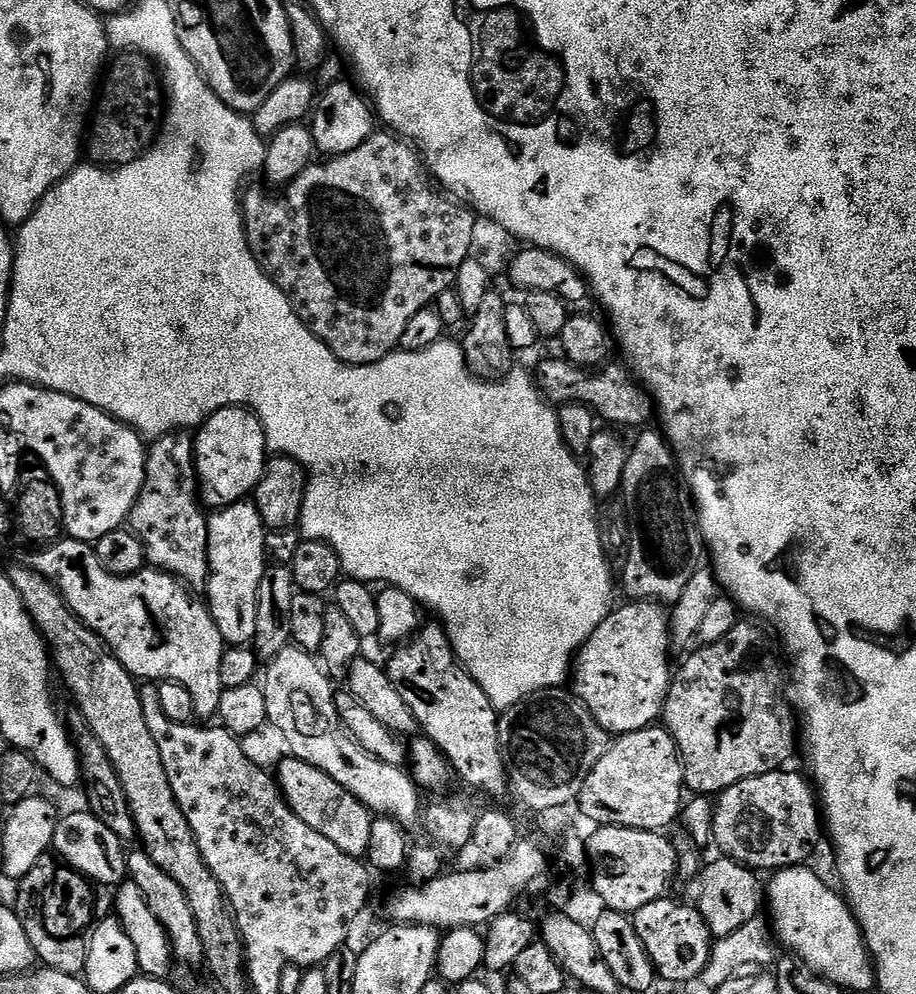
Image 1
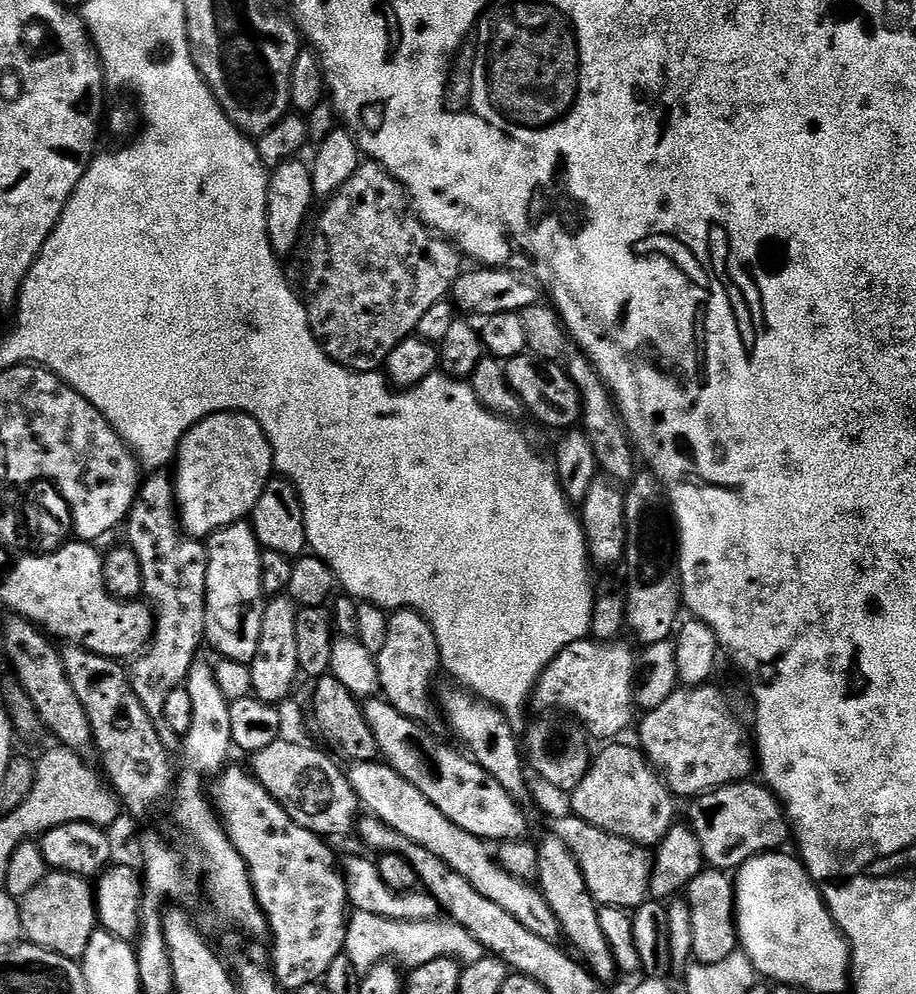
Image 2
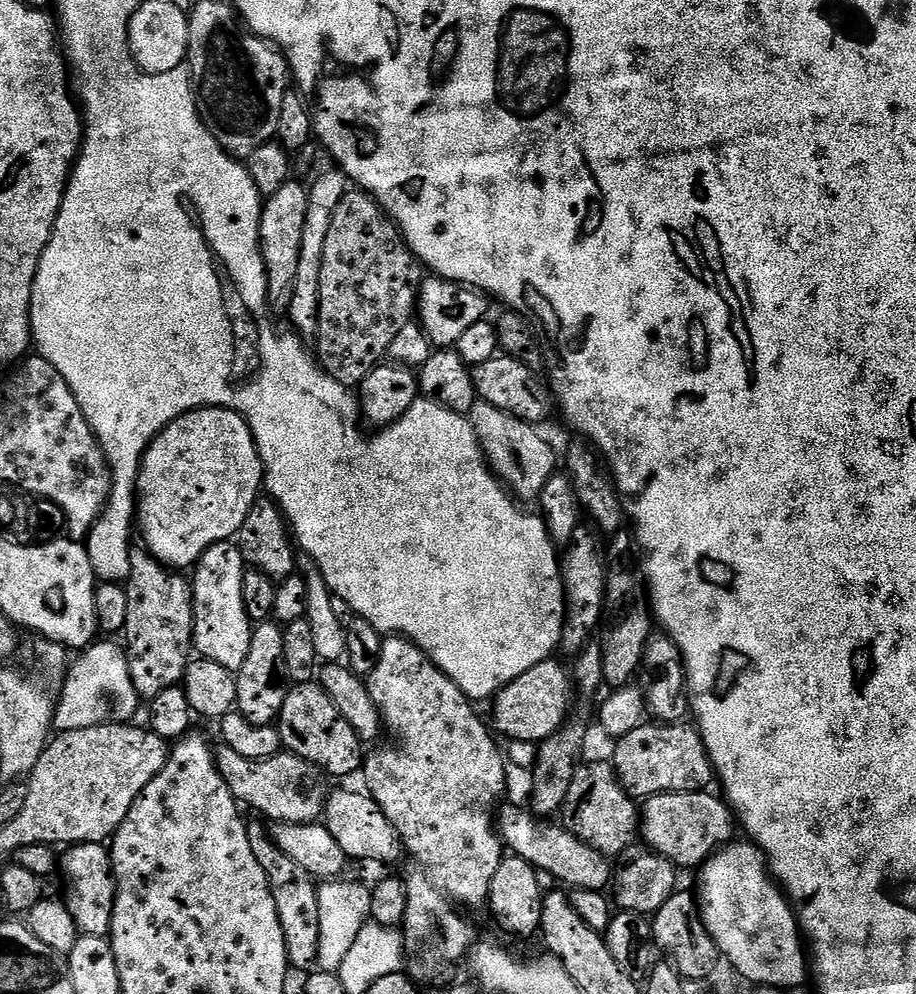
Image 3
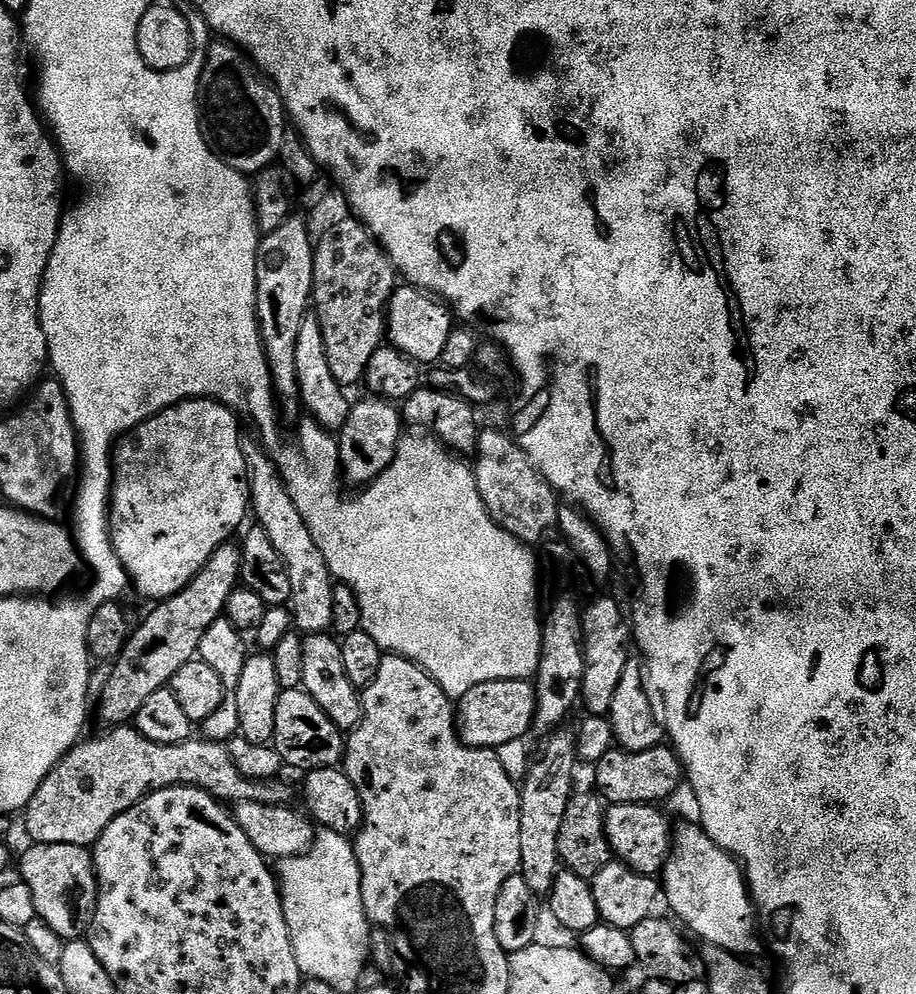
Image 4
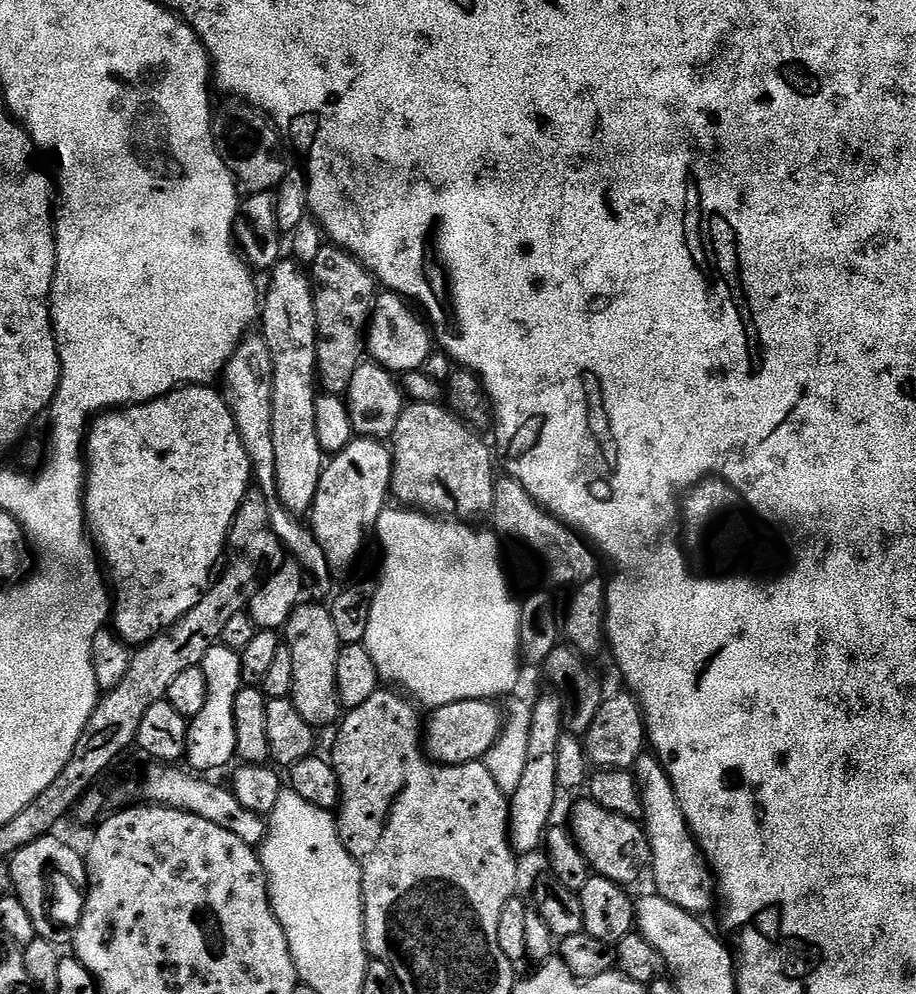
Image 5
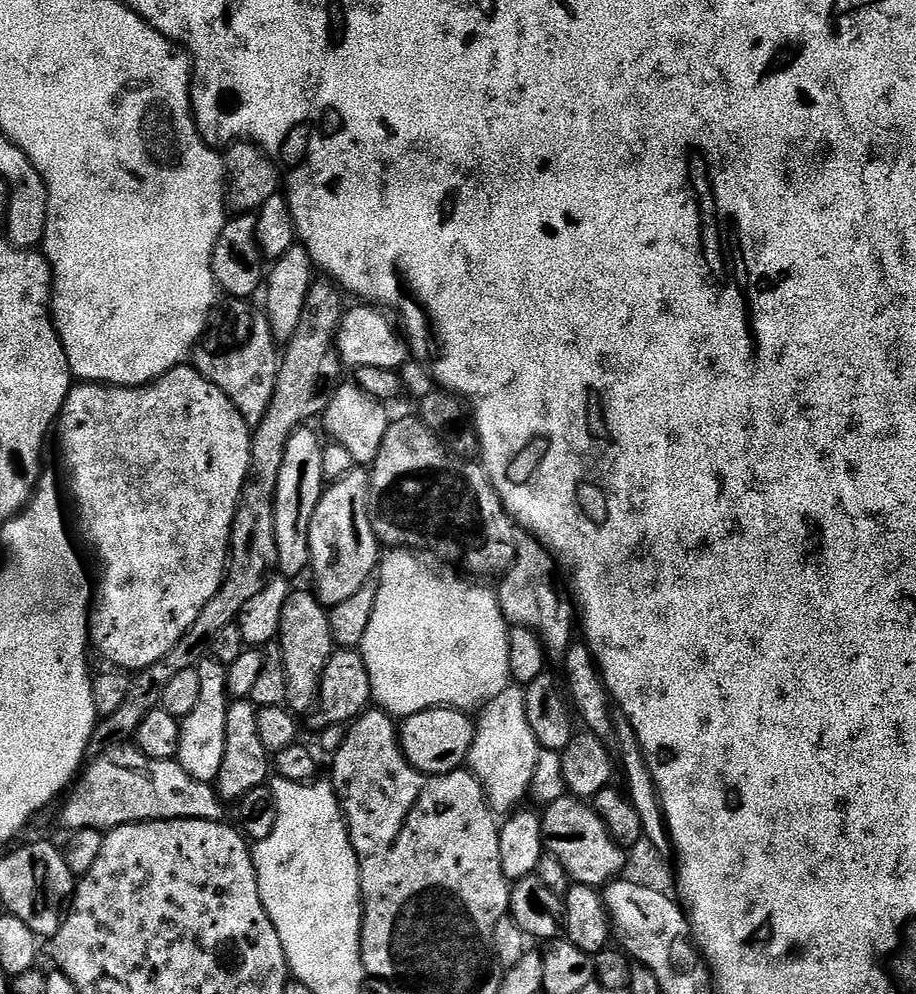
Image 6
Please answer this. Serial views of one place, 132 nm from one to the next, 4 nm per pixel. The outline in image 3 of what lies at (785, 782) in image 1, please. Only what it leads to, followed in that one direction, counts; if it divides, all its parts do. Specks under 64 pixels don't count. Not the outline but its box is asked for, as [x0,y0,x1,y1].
[639,791,734,869]

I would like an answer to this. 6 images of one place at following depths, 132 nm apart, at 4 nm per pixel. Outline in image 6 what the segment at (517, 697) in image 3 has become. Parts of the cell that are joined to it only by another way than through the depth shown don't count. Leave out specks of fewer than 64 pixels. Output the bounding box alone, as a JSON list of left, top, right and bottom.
[398,708,476,776]

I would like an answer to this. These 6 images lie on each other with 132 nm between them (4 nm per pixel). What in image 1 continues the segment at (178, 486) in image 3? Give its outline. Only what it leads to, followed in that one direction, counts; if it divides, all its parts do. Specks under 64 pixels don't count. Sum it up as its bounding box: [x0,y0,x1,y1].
[194,408,270,509]

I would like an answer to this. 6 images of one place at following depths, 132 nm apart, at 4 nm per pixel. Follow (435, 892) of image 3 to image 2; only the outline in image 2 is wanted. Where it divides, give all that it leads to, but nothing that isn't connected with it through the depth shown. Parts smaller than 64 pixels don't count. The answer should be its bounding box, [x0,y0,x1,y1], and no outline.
[374,608,441,722]

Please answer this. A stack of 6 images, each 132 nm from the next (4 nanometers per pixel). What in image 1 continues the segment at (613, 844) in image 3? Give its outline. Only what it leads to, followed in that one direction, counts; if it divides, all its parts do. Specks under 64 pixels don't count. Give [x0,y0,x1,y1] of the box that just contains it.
[578,726,686,832]

